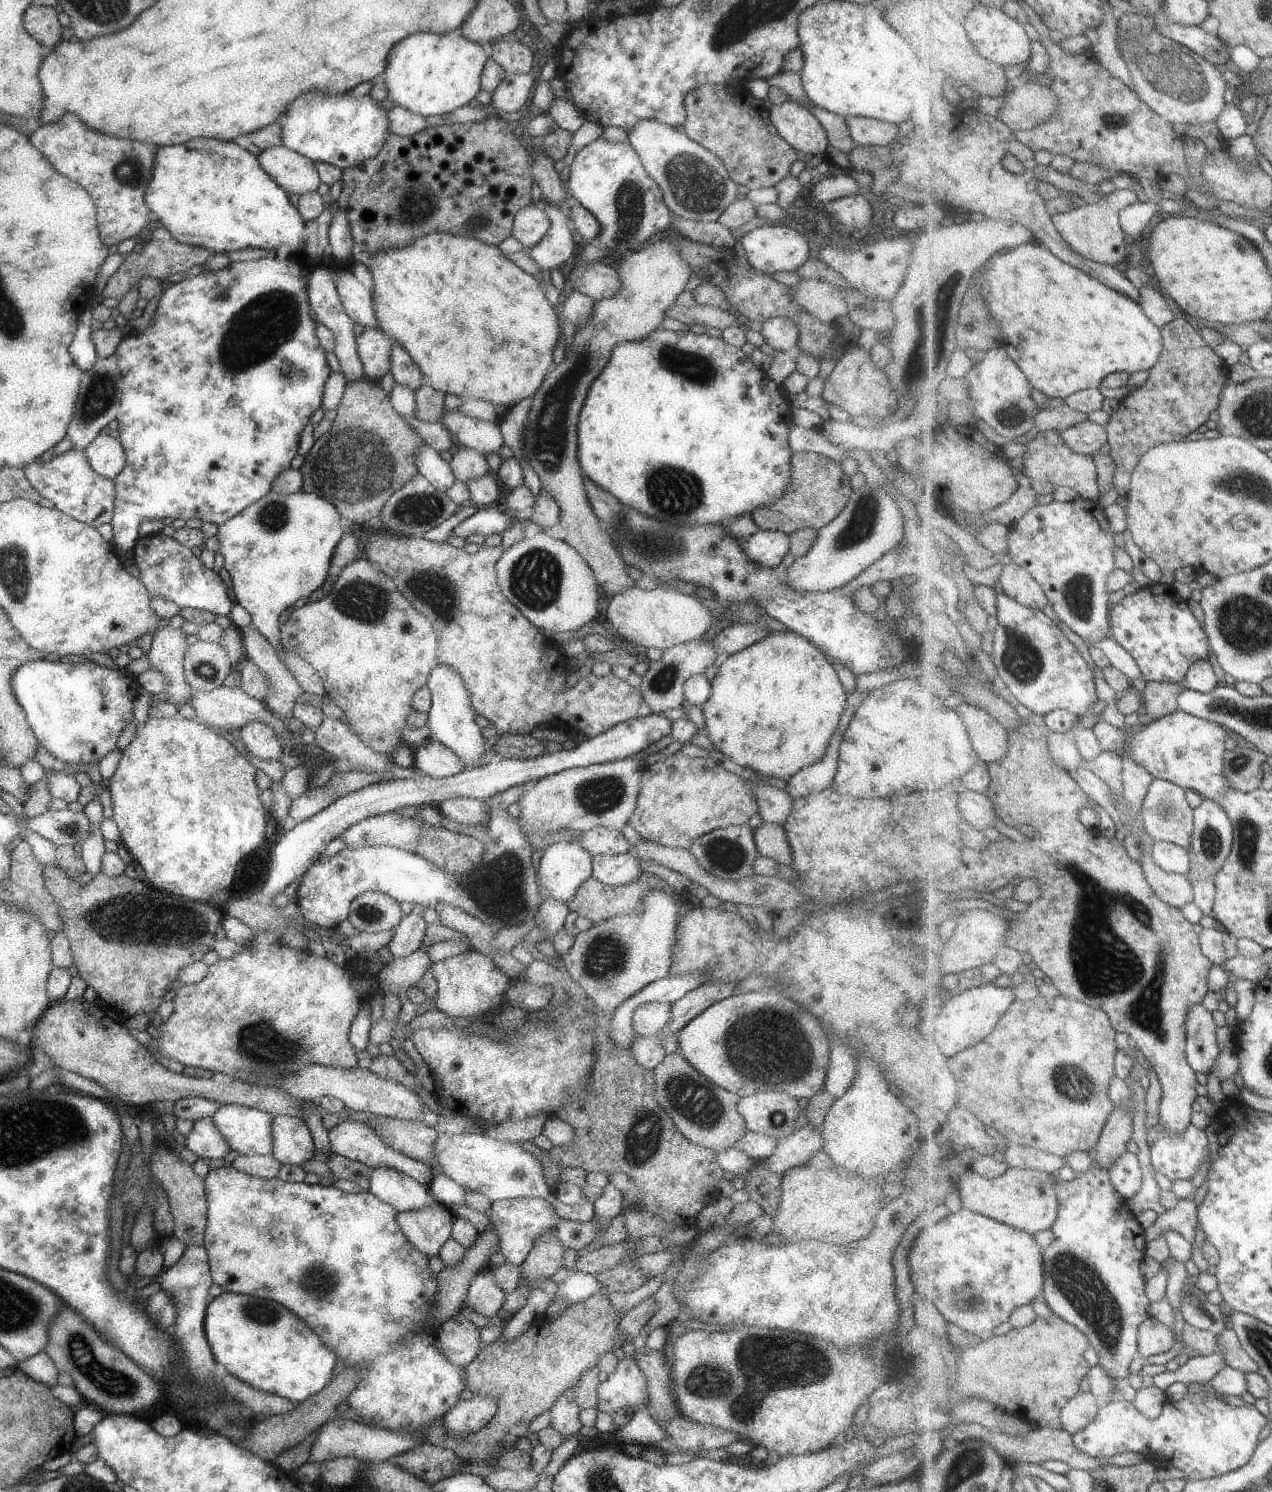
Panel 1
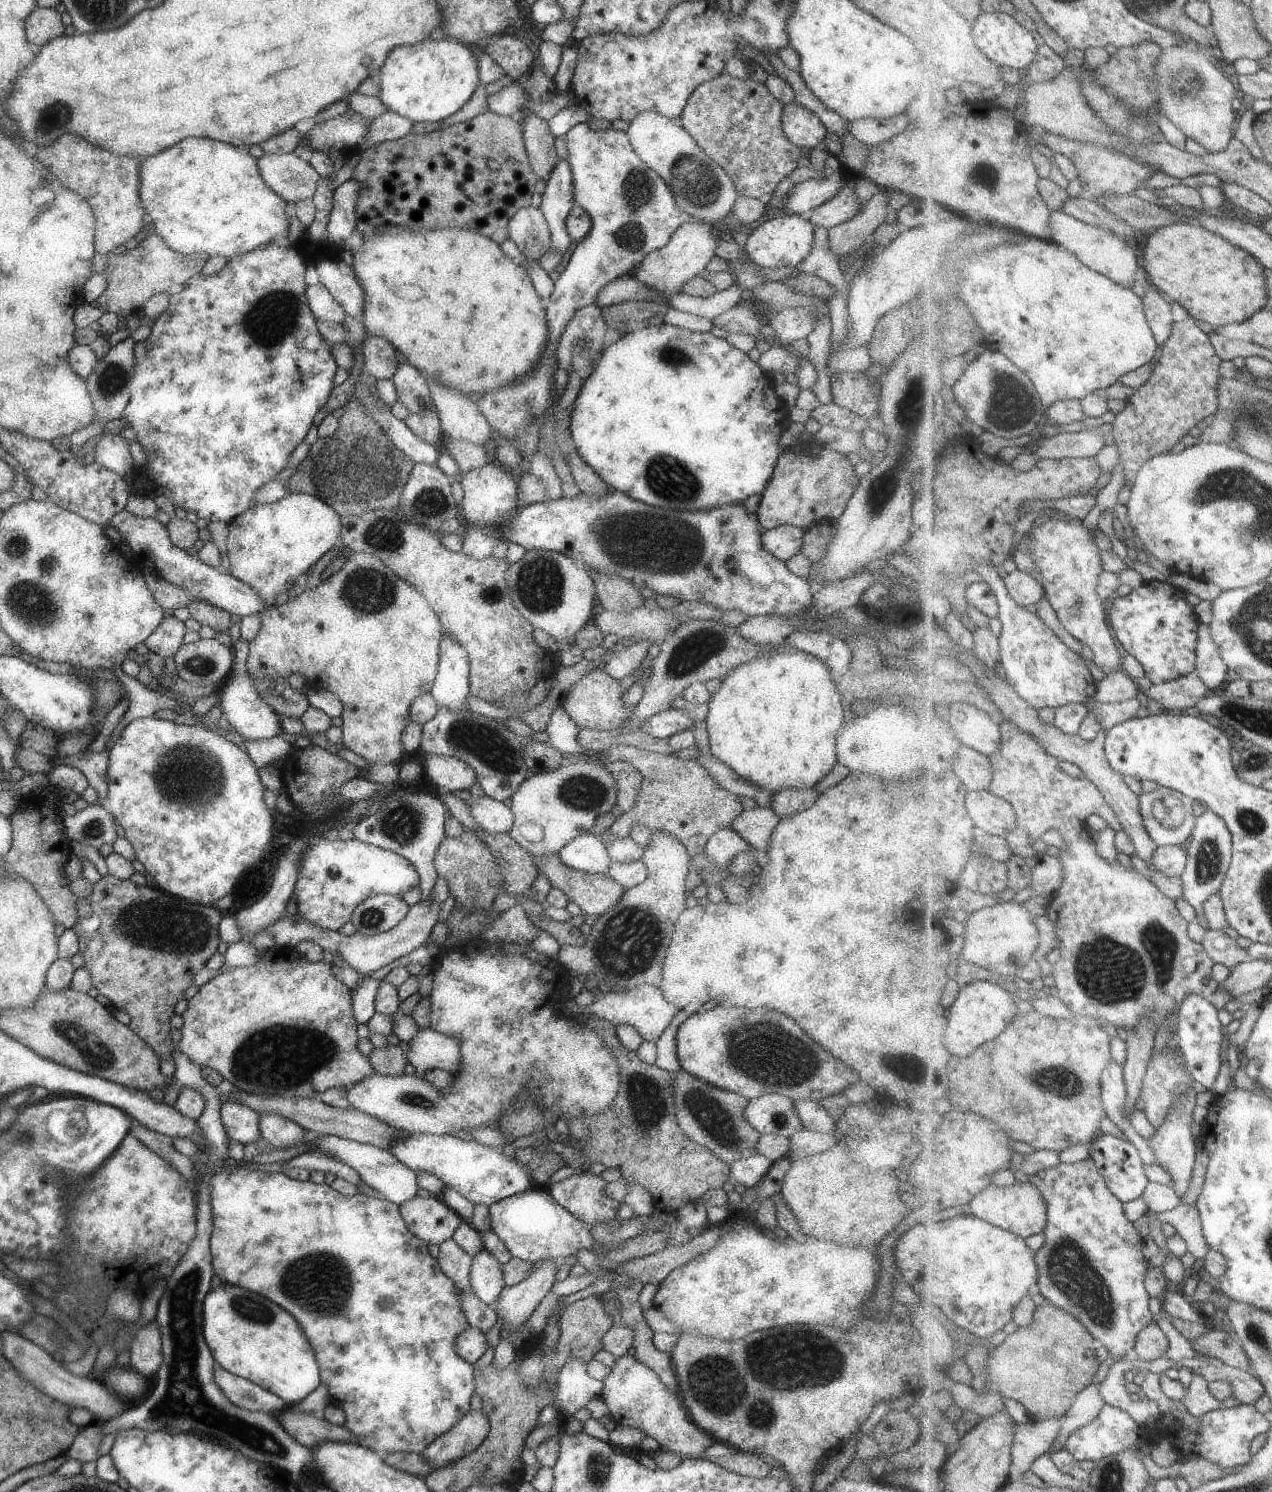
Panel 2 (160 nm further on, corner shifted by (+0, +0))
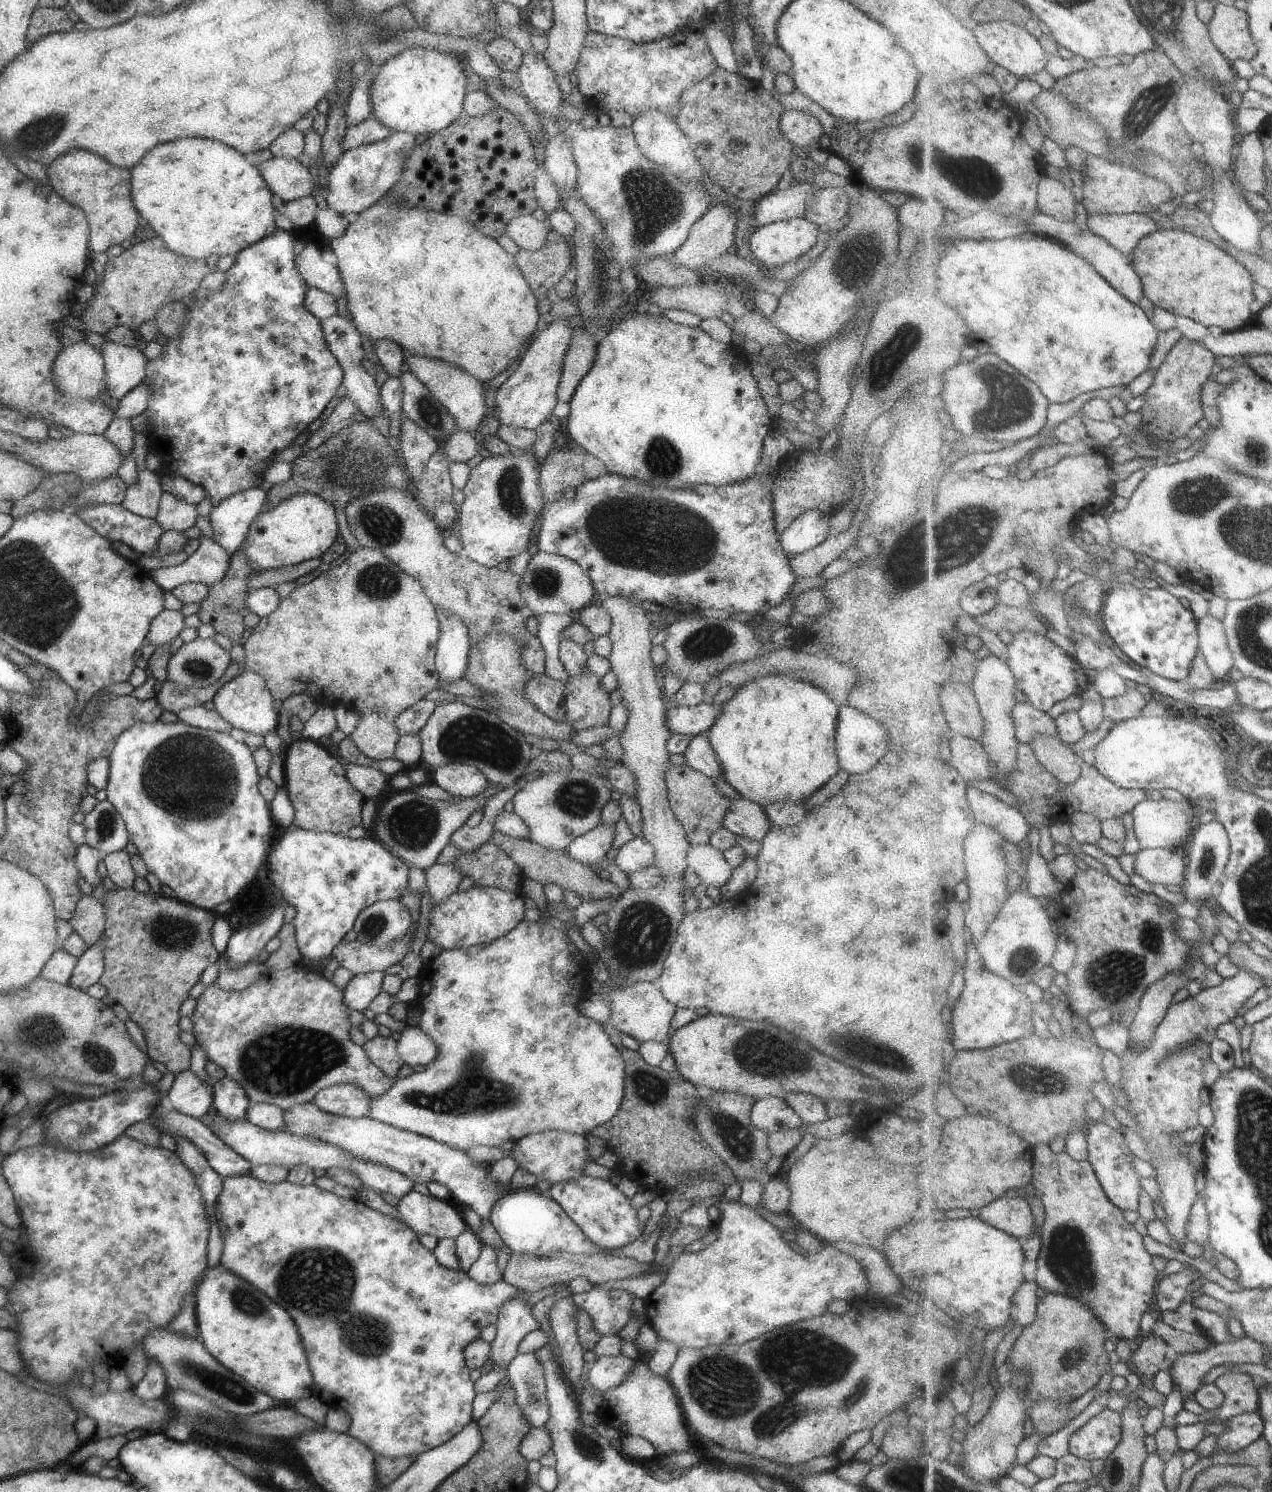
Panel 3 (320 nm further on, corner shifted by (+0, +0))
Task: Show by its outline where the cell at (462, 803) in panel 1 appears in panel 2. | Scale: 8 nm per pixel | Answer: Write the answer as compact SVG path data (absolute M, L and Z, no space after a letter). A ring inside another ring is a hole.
M484 795L479 799L473 797L473 800L467 803L470 807L470 815L483 830L489 833L508 832L512 827L514 816L511 809L502 801Z

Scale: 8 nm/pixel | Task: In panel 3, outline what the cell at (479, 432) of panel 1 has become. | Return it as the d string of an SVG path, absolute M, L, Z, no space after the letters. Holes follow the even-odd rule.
M405 355L405 364L408 371L446 408L449 416L455 421L459 431L473 433L477 424L481 422L486 414L484 401L484 388L482 382L474 376L456 367L454 364L443 362L443 360L431 360L423 355Z

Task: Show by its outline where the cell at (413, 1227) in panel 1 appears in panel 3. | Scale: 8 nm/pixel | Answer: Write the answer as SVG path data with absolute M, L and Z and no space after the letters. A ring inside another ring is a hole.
M411 1190L399 1198L395 1208L399 1211L400 1220L416 1235L429 1234L429 1236L435 1236L437 1239L454 1240L467 1227L464 1220L457 1215L457 1212L449 1204L431 1195L426 1196Z

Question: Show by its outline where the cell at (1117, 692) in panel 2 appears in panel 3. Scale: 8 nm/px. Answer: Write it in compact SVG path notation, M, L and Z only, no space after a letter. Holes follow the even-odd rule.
M1130 688L1126 695L1114 699L1104 698L1103 704L1104 716L1117 724L1141 717L1147 702L1145 702L1143 694Z

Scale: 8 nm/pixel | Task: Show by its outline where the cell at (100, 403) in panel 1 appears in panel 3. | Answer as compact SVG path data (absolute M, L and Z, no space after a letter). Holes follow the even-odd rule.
M104 340L97 350L104 360L108 400L114 404L144 380L146 358L135 347L113 341Z

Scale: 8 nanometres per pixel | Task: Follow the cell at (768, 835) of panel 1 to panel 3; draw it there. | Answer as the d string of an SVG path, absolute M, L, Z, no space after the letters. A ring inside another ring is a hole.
M740 797L731 800L727 814L721 818L721 826L737 837L746 837L759 843L771 824L763 807Z

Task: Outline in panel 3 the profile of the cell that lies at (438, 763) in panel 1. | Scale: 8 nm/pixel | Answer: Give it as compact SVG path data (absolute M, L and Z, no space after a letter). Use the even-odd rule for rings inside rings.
M449 763L434 768L434 784L440 786L451 797L472 797L488 787L488 780L474 766Z

